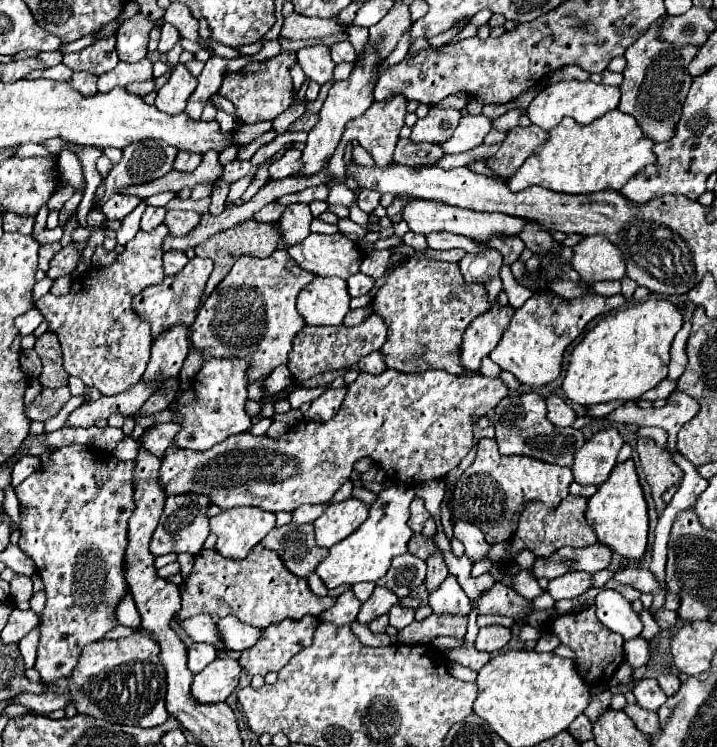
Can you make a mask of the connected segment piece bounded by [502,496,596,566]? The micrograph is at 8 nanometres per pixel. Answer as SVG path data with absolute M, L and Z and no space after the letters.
M566 496L562 500L562 504L558 504L558 508L546 508L544 504L526 504L526 508L522 510L520 522L518 522L518 530L512 536L510 544L510 558L506 562L502 562L504 566L512 562L512 558L520 552L520 550L530 550L534 552L536 558L550 558L550 554L556 552L556 548L562 546L574 546L574 548L582 548L582 546L590 546L596 542L596 534L594 530L588 526L586 518L584 518L584 510L586 510L586 498L580 496Z

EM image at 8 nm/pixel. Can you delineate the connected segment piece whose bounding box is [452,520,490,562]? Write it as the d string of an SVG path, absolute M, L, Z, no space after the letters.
M456 520L454 524L454 536L464 544L466 548L466 554L472 562L478 562L478 560L486 560L486 554L490 550L490 544L484 540L482 532L478 530L478 526L470 524L470 522L460 522Z

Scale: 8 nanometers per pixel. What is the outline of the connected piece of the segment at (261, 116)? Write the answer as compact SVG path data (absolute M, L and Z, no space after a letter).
M284 50L276 58L268 58L258 72L228 72L224 74L222 86L218 90L220 96L228 98L236 106L236 118L244 124L252 122L264 122L274 120L278 114L282 114L290 102L292 102L292 76L290 66L296 62L296 52Z

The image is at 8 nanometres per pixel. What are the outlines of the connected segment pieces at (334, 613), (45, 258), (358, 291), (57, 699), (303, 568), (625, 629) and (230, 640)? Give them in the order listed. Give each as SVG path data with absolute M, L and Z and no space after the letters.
M346 590L344 594L338 596L336 604L324 612L320 616L322 622L332 622L336 626L344 626L344 624L352 624L358 616L358 610L360 610L360 600L354 596L352 590Z
M60 242L40 246L40 250L38 250L38 268L46 272L46 270L48 270L48 262L50 262L50 260L52 260L52 256L54 256L56 252L60 252L60 250L62 250Z
M358 272L358 274L354 274L354 276L348 278L348 292L350 292L352 298L368 294L372 290L372 286L374 286L374 278L364 276L362 272Z
M136 630L134 634L118 640L98 640L84 648L72 678L62 678L50 684L44 694L22 692L14 700L36 714L48 714L64 708L68 702L74 702L80 714L102 718L114 724L140 728L160 726L170 718L170 714L164 706L166 672L158 660L158 654L160 646L146 630Z
M286 524L274 528L262 540L262 546L264 544L266 548L276 550L286 568L300 578L308 578L314 572L314 568L320 564L320 560L328 556L328 550L316 544L312 524L302 524L302 526Z
M602 590L596 596L596 616L606 628L618 632L624 640L640 636L642 632L638 614L632 610L630 602L616 590Z
M236 616L220 618L218 630L220 630L220 636L222 636L222 640L226 642L226 646L230 650L252 648L262 638L262 630L260 628L244 624L244 622L236 620Z

